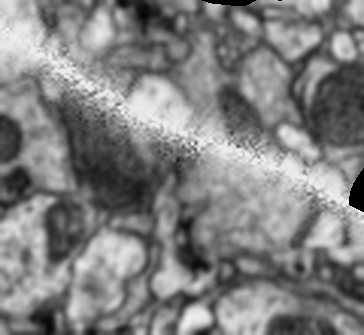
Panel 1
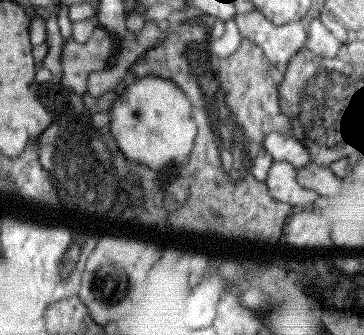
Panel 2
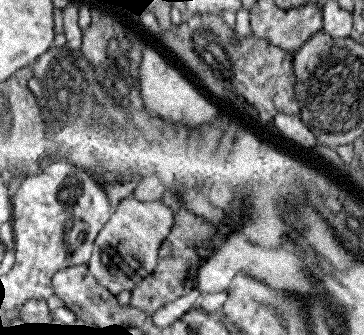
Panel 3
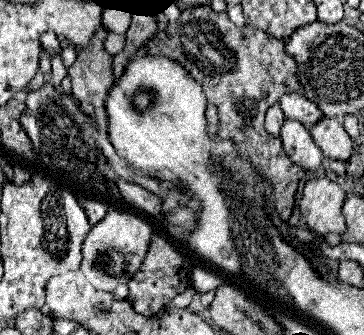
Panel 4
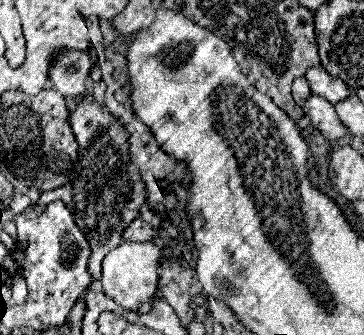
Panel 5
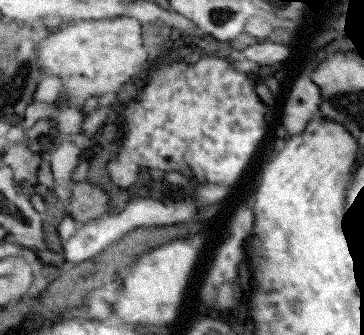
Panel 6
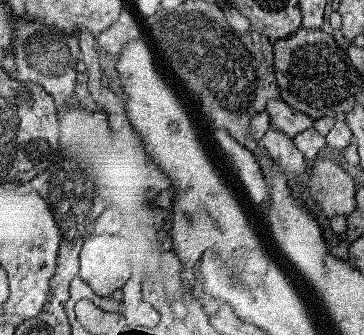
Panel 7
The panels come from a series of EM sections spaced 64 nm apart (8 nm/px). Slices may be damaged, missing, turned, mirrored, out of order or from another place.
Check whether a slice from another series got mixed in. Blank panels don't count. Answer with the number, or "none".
6

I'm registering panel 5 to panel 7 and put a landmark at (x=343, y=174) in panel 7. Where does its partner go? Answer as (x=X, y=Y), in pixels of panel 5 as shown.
(x=363, y=159)

